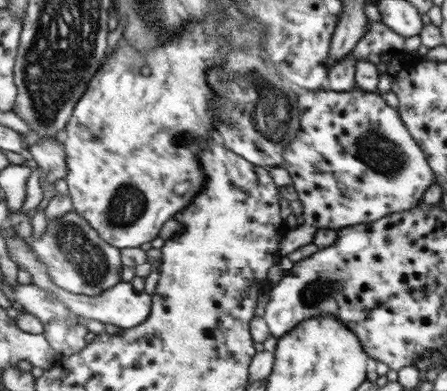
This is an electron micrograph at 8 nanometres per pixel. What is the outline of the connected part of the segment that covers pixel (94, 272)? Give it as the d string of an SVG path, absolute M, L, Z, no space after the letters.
M74 210L64 217L52 219L49 228L41 238L27 239L34 253L39 255L39 260L48 266L50 276L54 278L54 282L59 284L61 288L76 294L84 294L88 296L101 296L111 290L114 285L120 284L122 280L122 271L124 270L122 249L109 244L96 228L90 225L88 219L84 218L78 211Z

